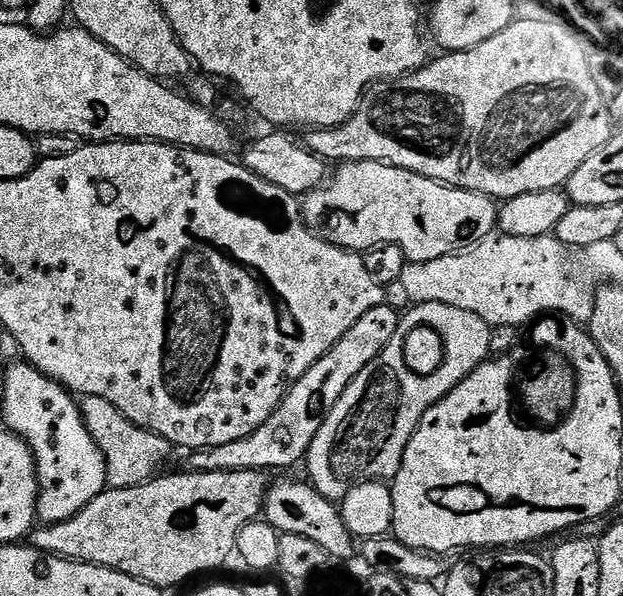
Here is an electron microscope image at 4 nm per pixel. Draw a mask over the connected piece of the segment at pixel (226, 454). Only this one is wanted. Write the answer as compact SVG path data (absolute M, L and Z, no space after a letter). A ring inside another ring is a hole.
M386 303L373 307L373 311L365 311L365 315L361 315L361 319L357 319L357 323L353 323L345 335L341 335L339 342L320 361L313 363L313 367L309 367L301 379L293 382L273 415L269 415L269 419L265 419L265 423L261 423L253 435L245 439L233 439L233 443L225 443L221 447L192 452L190 468L197 473L254 469L272 471L287 469L298 461L300 464L306 458L313 439L317 439L317 433L327 422L329 411L333 411L341 395L345 395L349 383L353 383L353 379L357 379L357 375L361 375L361 371L365 371L373 359L381 356L385 347L389 347L389 339L397 335L400 316L399 311Z

